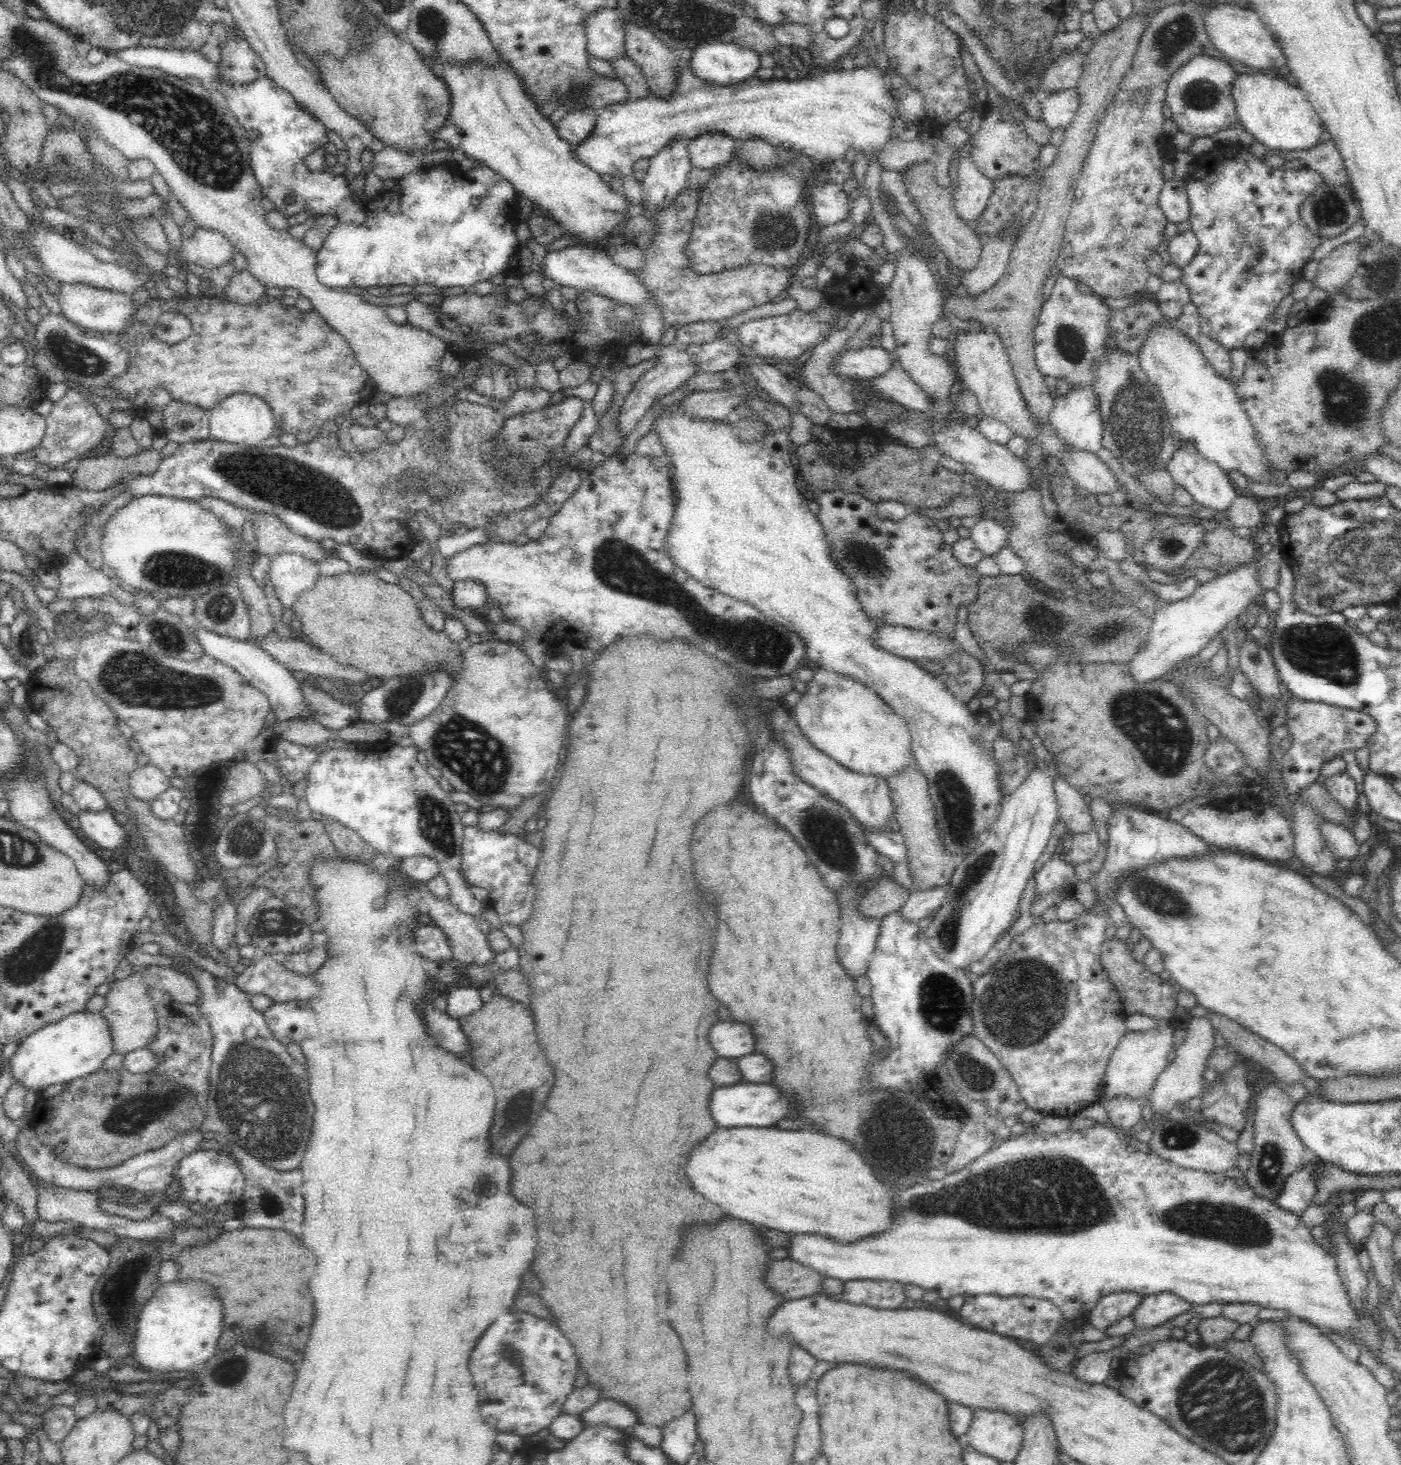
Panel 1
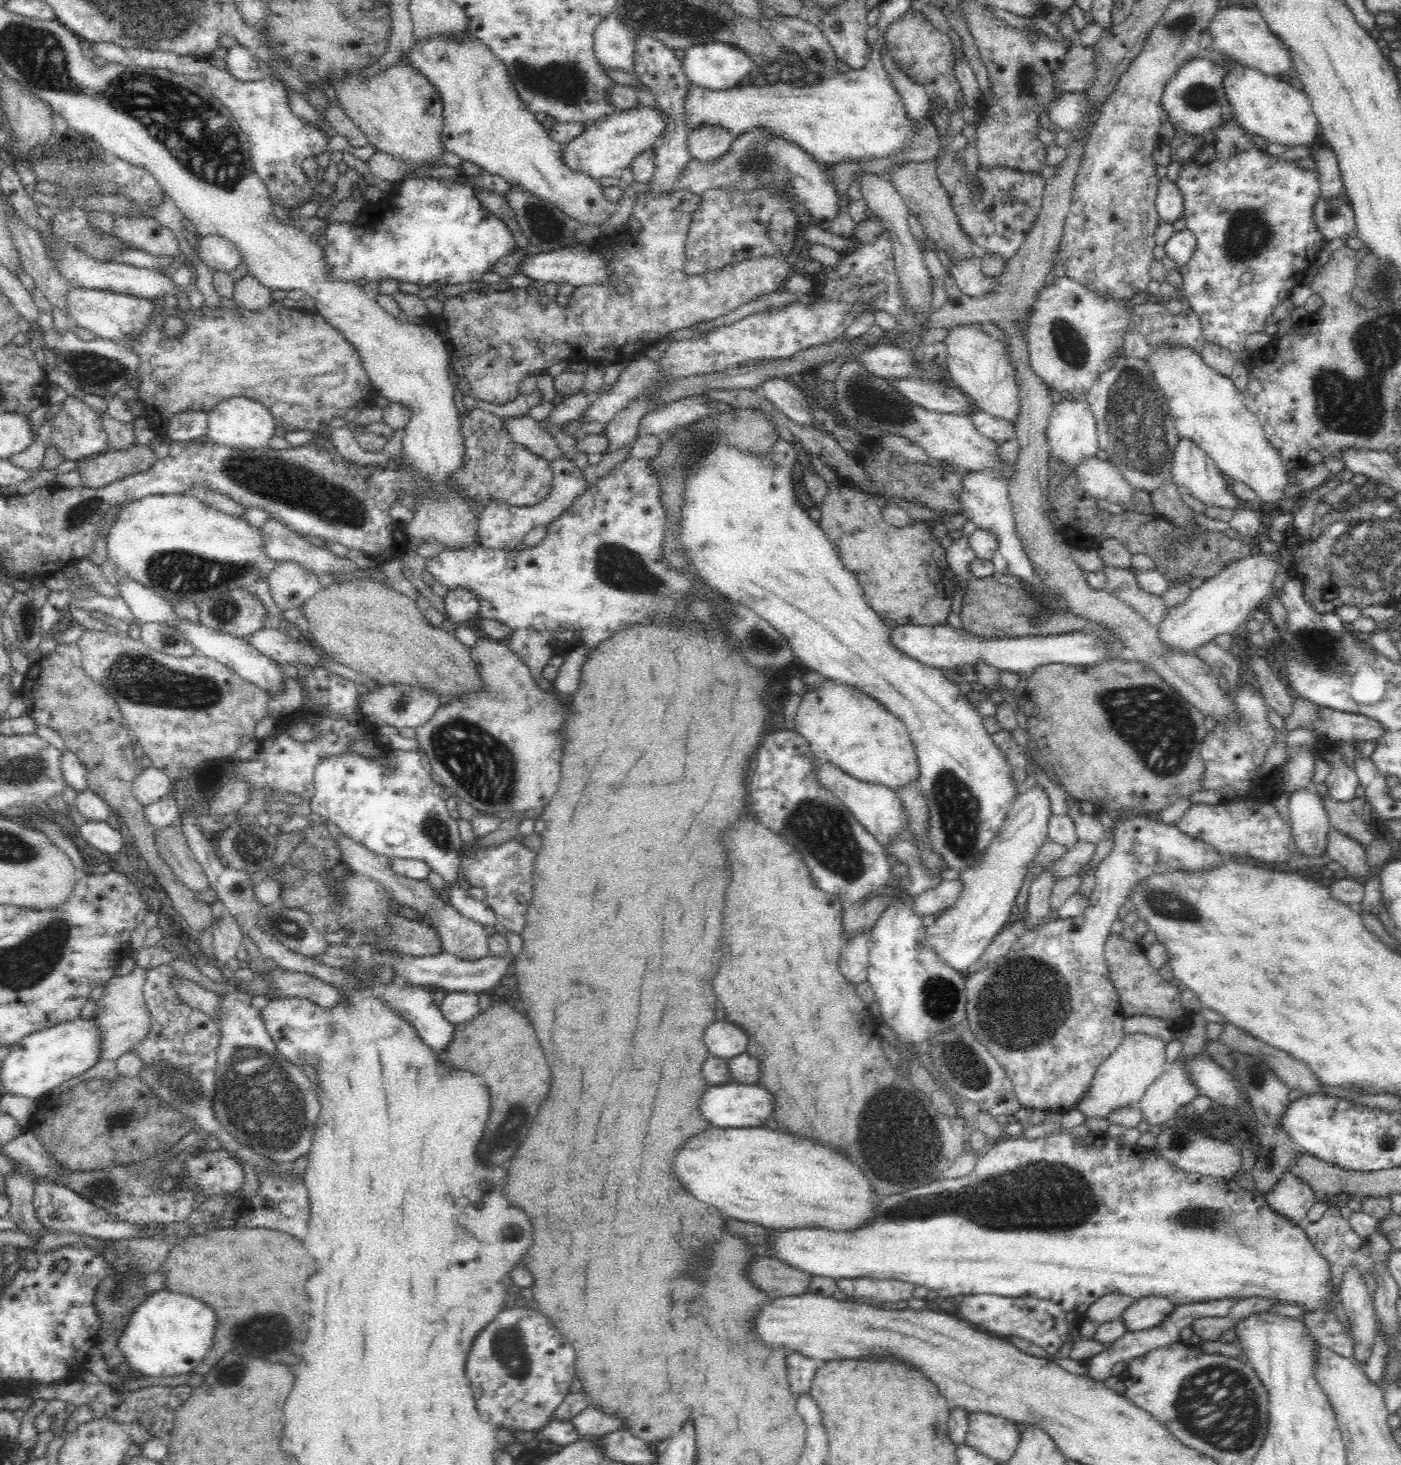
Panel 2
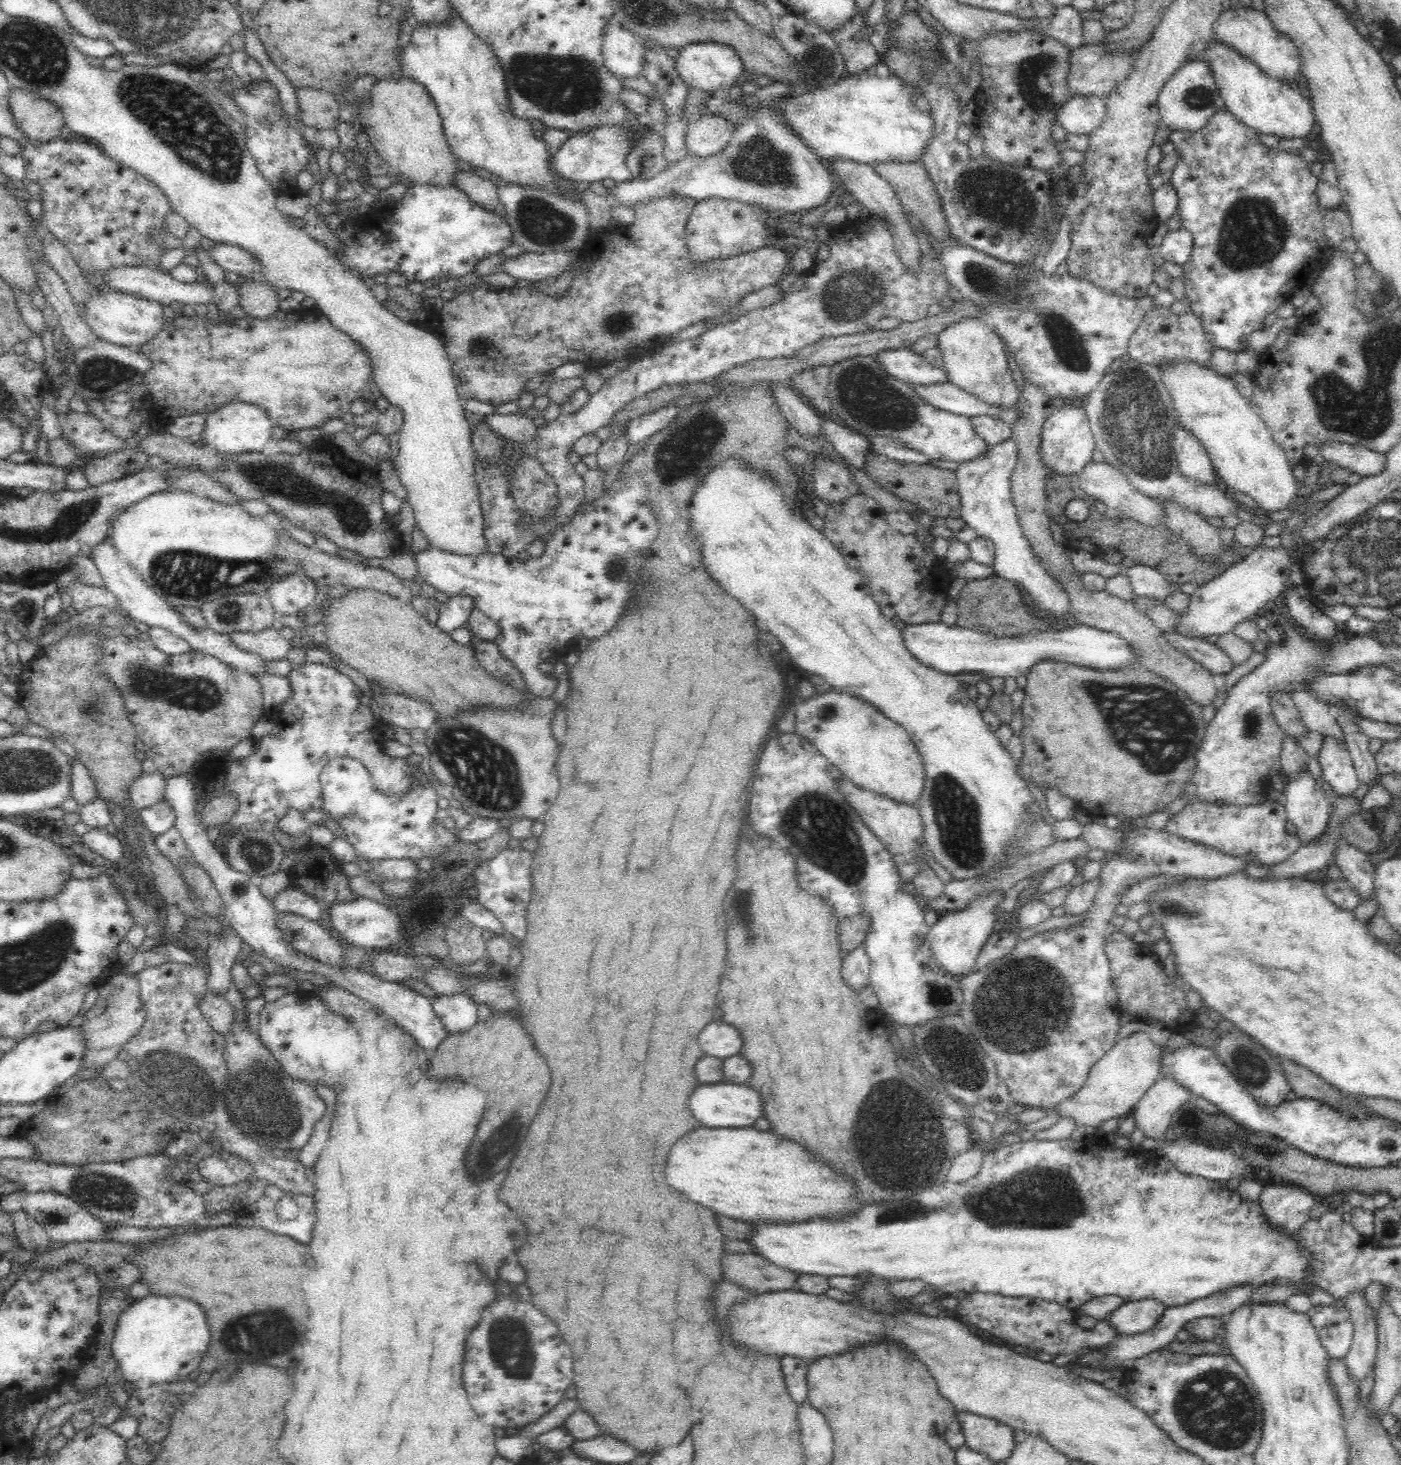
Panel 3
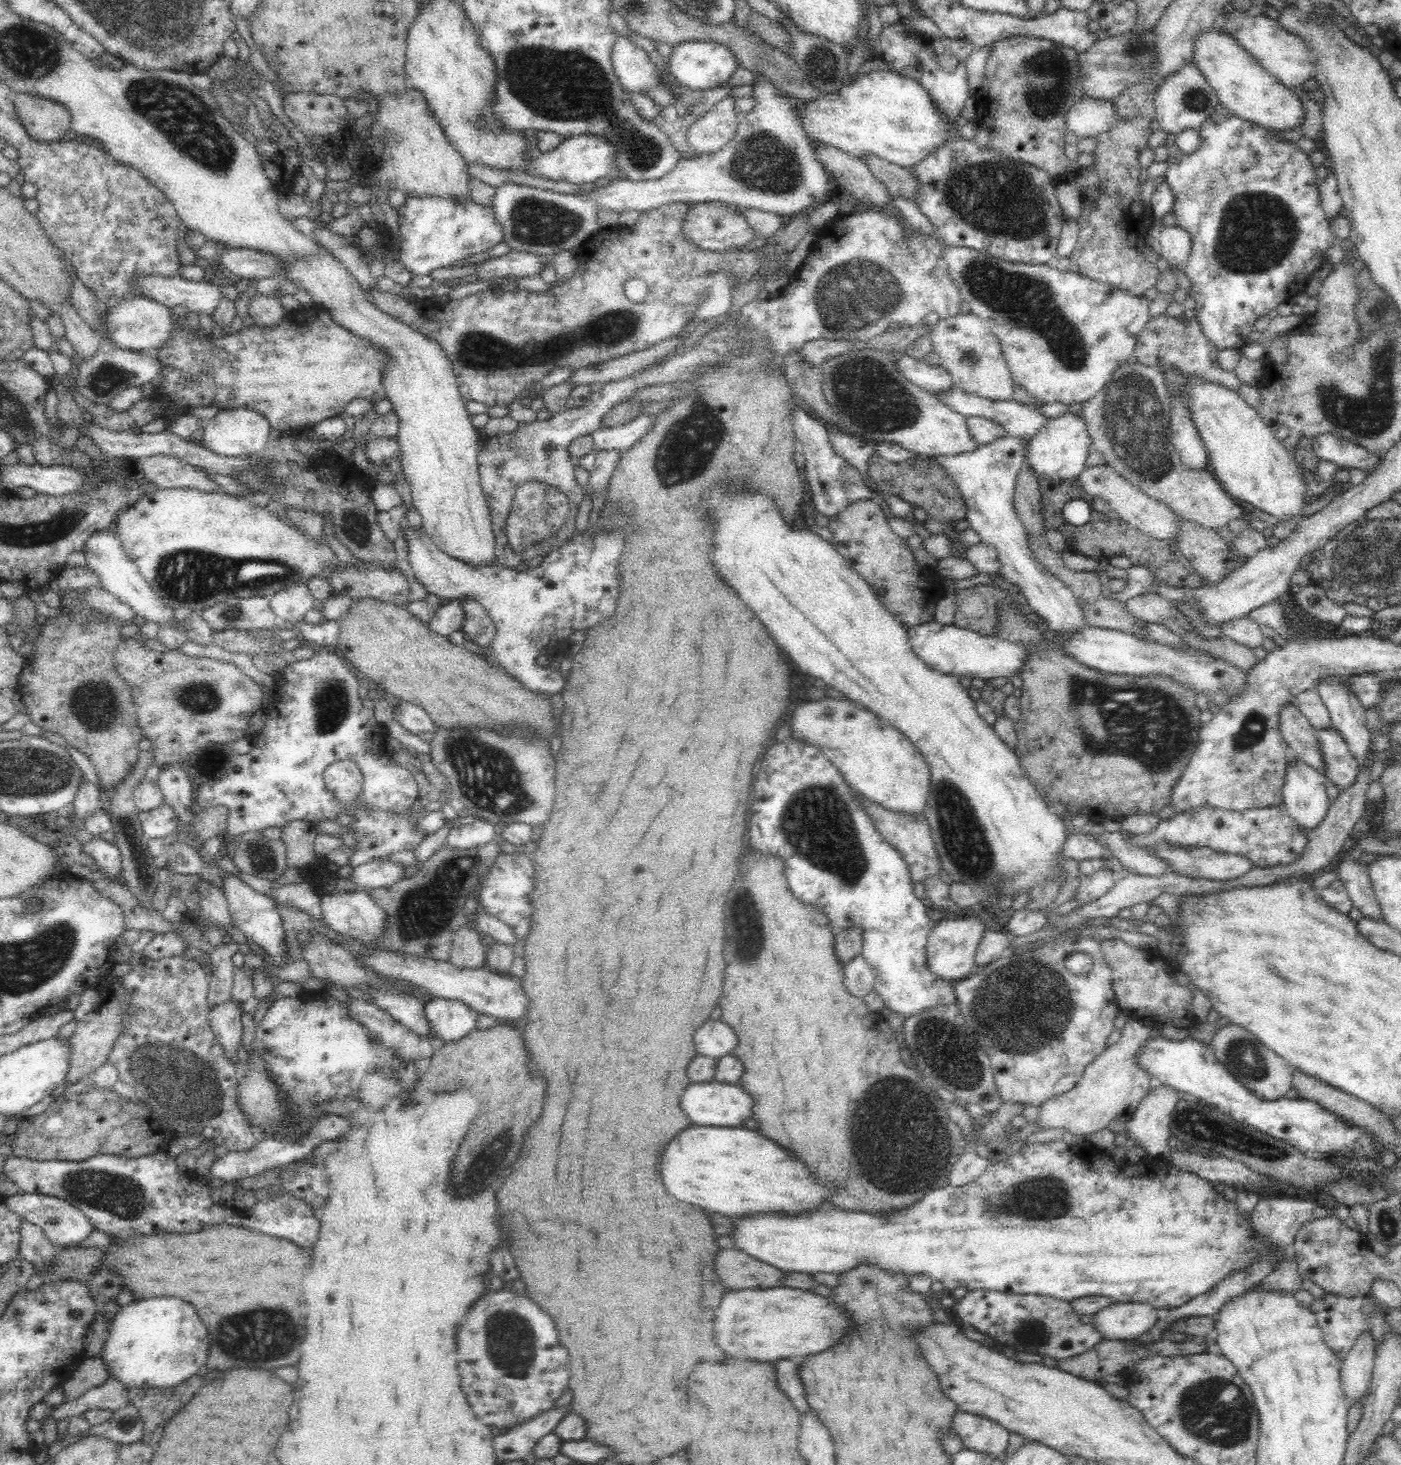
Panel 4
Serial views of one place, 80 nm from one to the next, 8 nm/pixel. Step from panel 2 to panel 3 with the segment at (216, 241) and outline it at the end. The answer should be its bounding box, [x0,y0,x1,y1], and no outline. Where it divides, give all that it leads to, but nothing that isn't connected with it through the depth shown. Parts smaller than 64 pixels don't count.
[206,242,262,280]

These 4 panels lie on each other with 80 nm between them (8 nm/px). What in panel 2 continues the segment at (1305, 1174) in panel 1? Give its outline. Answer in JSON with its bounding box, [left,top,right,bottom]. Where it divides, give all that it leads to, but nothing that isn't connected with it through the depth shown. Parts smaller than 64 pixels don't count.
[1264,1173,1316,1226]

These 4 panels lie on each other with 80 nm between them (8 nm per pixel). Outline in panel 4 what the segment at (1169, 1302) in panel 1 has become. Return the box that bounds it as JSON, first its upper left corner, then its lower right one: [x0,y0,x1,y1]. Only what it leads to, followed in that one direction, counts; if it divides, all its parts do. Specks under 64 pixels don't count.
[1092,1302,1157,1340]

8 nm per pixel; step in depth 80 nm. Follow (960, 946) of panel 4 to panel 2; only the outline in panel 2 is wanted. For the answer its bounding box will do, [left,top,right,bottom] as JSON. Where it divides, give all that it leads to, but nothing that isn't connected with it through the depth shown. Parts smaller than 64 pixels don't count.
[925,785,1051,974]

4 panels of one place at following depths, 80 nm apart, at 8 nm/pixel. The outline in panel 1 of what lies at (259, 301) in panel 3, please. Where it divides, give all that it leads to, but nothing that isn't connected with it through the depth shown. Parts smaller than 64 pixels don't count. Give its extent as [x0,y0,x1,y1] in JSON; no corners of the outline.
[222,270,266,305]

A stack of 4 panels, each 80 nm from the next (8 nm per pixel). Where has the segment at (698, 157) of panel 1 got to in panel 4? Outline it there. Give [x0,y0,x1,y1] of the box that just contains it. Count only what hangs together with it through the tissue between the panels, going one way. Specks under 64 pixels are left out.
[687,96,740,152]

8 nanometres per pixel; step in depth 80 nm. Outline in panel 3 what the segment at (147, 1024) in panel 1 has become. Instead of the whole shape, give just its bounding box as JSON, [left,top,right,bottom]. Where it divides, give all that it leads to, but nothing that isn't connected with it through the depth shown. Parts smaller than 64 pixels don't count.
[80,972,144,1070]

